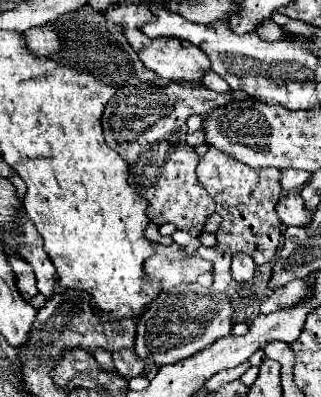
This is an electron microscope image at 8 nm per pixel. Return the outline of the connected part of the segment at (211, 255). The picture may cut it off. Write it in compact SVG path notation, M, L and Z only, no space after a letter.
M208 145L208 153L200 159L196 173L198 173L198 181L206 187L210 197L216 201L216 213L222 217L222 225L216 233L218 247L216 249L200 247L198 255L212 263L212 267L216 269L214 283L218 281L222 287L222 279L228 279L230 257L234 253L238 251L250 253L256 265L264 265L276 255L282 237L282 223L274 213L274 205L282 195L282 187L278 183L280 169L276 167L252 169L228 157L220 149Z

